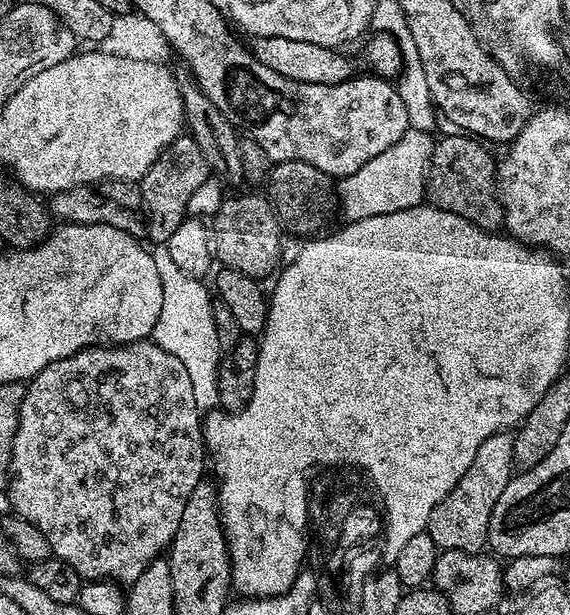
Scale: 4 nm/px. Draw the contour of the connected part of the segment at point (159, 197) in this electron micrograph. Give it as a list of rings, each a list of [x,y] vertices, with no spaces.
[[[179,137],[162,152],[140,180],[142,203],[150,218],[150,231],[159,241],[165,240],[187,218],[187,205],[192,193],[208,178],[204,153],[190,137]]]

